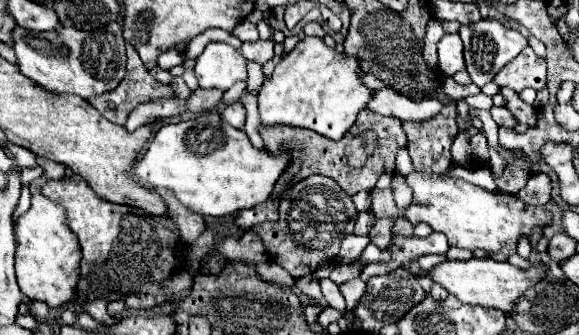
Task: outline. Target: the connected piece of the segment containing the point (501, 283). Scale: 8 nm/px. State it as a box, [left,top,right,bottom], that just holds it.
[429,258,549,314]

